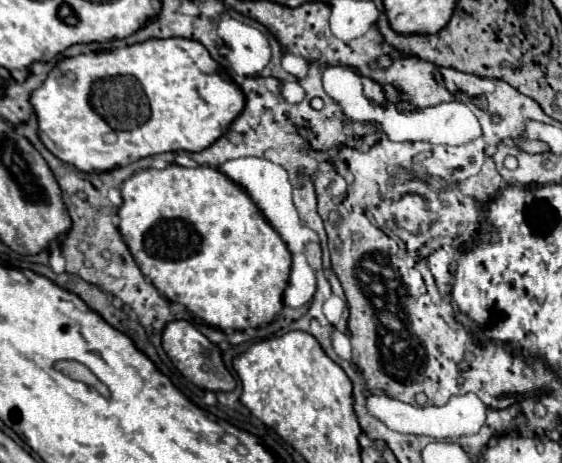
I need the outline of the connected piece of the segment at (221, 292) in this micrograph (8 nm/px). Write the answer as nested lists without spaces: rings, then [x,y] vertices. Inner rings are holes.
[[[170,164],[170,166],[162,168],[162,170],[146,168],[146,170],[140,170],[140,172],[132,174],[128,180],[124,180],[124,184],[120,188],[120,194],[122,194],[122,206],[118,208],[118,218],[120,218],[118,230],[120,230],[128,250],[132,252],[138,268],[142,270],[142,274],[152,280],[152,284],[156,286],[156,290],[164,298],[168,298],[170,302],[184,304],[186,310],[190,310],[194,316],[204,318],[204,322],[208,322],[210,326],[216,326],[220,330],[258,328],[262,324],[272,322],[272,318],[282,310],[282,294],[284,294],[284,288],[288,284],[290,266],[292,266],[292,254],[288,252],[286,244],[276,234],[276,230],[266,222],[266,218],[262,216],[258,206],[250,200],[250,196],[238,184],[234,184],[230,178],[226,178],[218,168],[212,168],[212,166],[184,168],[184,166],[178,166],[178,164]]]

